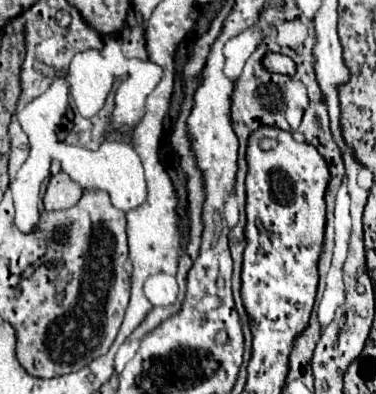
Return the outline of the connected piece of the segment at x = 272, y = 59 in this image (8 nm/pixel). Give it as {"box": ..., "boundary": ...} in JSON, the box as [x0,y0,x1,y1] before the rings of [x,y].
{"box":[264,53,296,77],"boundary":[[[276,53],[266,55],[264,57],[264,65],[272,73],[282,73],[282,75],[288,75],[288,77],[294,77],[294,73],[296,73],[294,61],[290,57],[286,57],[286,55],[276,55]]]}

